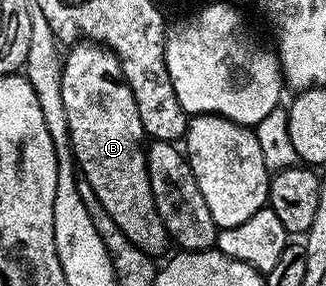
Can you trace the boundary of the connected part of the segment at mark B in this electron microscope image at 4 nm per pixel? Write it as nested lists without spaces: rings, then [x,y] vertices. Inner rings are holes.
[[[78,41],[64,52],[63,62],[61,65],[61,88],[63,89],[63,113],[67,113],[67,129],[69,130],[69,146],[73,152],[73,162],[80,175],[87,179],[88,184],[95,191],[95,195],[99,197],[99,202],[107,209],[107,214],[119,225],[119,229],[123,231],[123,236],[128,241],[142,250],[143,253],[152,257],[159,257],[168,247],[171,247],[169,231],[163,225],[163,217],[159,217],[159,209],[155,209],[155,197],[151,193],[151,181],[149,180],[149,170],[147,169],[147,136],[143,129],[143,121],[139,117],[139,105],[135,105],[135,93],[131,93],[131,89],[125,84],[123,77],[123,69],[121,62],[118,61],[116,53],[110,47],[103,43],[95,43],[92,41]]]

